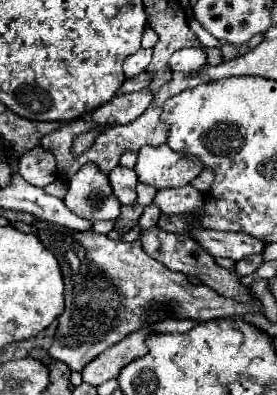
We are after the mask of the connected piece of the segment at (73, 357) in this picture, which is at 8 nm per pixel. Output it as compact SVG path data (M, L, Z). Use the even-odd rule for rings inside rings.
M37 220L33 226L43 246L59 260L65 280L65 312L59 318L57 334L67 334L67 338L79 342L79 348L75 346L75 350L71 350L71 346L59 346L59 336L55 334L49 356L67 362L71 370L83 372L85 364L95 360L103 350L117 344L127 334L147 328L149 324L143 320L143 314L151 300L163 304L173 318L193 318L201 322L245 312L261 312L259 302L239 304L205 284L193 286L185 274L171 272L161 262L153 260L143 250L141 242L111 240L93 230L77 232L53 226L45 220Z

